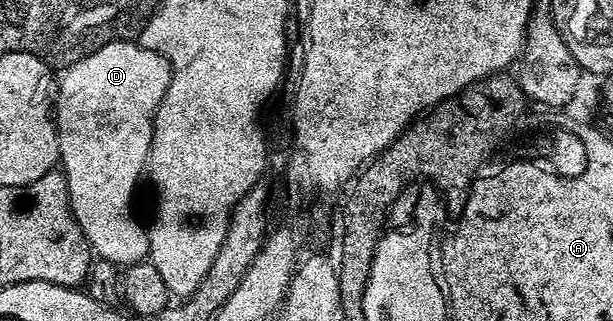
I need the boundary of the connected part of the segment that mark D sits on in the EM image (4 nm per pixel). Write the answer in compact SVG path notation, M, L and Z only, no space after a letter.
M109 40L86 58L63 69L61 76L64 77L58 80L54 119L60 143L59 167L68 180L72 215L99 259L117 266L139 264L148 256L148 228L140 225L132 213L132 195L136 192L140 175L145 175L148 166L156 109L172 81L170 62L160 52L146 50L138 42Z

